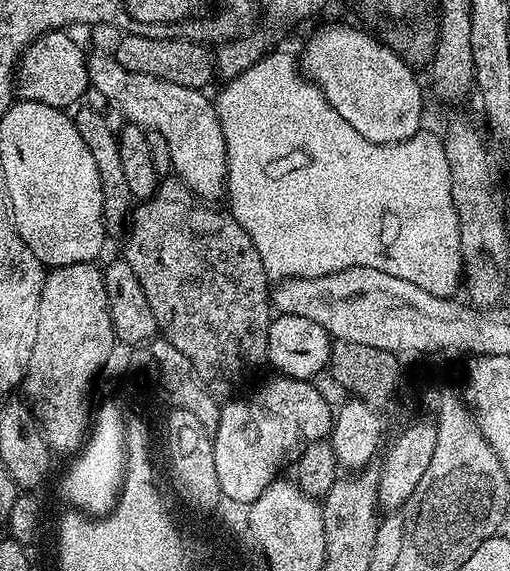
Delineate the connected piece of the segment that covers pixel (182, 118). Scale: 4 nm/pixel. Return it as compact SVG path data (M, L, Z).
M93 54L88 57L89 82L92 91L98 92L103 99L112 102L119 110L123 110L126 121L137 124L140 128L163 134L167 138L167 146L171 146L172 175L181 180L194 192L200 200L217 202L226 195L225 179L227 178L227 146L223 142L223 126L219 122L217 105L199 88L179 86L175 82L167 82L159 78L151 78L147 74L128 72L113 56Z

